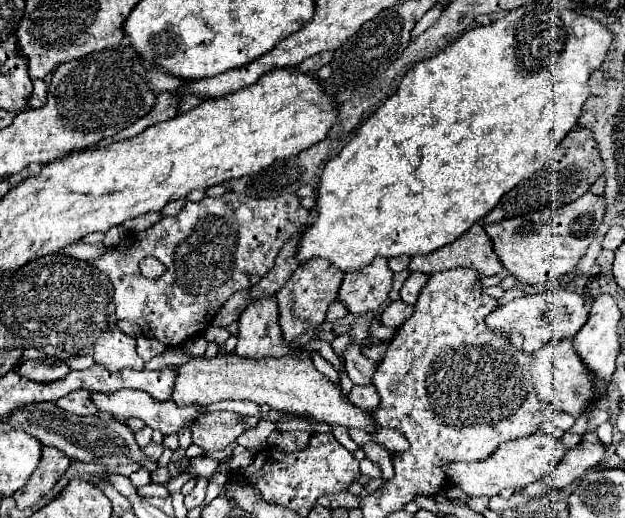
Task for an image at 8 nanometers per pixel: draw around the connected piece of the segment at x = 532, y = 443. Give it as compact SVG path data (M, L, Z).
M529 435L513 441L501 443L489 459L477 461L477 463L447 463L445 475L453 485L459 485L463 493L471 495L487 495L493 497L505 487L513 487L514 491L521 491L521 487L541 479L545 473L549 473L565 455L565 449L559 439L551 439L547 435Z

